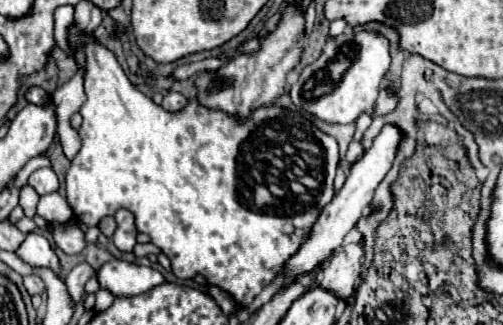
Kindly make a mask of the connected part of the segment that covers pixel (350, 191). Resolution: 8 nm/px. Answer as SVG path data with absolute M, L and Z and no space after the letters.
M387 123L381 129L381 133L373 139L373 145L361 155L361 159L357 159L351 165L351 171L347 175L345 185L335 193L333 201L325 207L325 211L321 211L317 223L313 225L313 231L311 231L309 239L301 245L301 251L297 251L297 255L293 255L293 259L289 259L289 263L285 265L285 273L287 273L285 275L285 285L291 283L303 271L311 271L319 263L329 259L329 255L343 243L343 237L349 233L351 227L355 227L355 223L359 221L363 211L371 205L373 193L379 187L379 183L385 179L385 175L389 173L403 139L405 139L405 131L397 125L393 125L393 123Z

